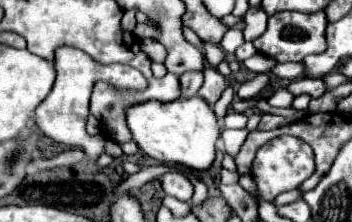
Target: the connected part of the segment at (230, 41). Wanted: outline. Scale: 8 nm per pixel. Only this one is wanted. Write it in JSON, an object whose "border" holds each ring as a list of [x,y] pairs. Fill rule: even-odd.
{"border":[[[234,28],[229,29],[220,42],[220,46],[227,53],[234,53],[237,47],[243,43],[243,32]]]}

